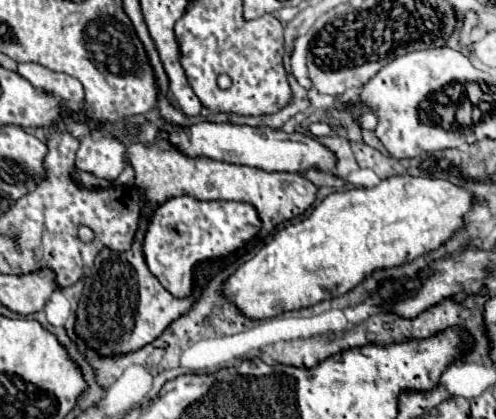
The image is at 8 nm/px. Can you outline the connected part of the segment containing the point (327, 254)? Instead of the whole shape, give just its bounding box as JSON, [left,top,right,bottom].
[225,175,477,319]

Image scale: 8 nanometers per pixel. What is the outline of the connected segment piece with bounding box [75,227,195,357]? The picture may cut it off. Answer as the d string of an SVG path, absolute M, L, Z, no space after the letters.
M139 227L131 251L101 251L95 259L91 275L85 279L85 289L77 307L75 333L99 357L119 357L153 343L175 319L185 315L195 299L175 299L151 275L145 255L143 239L147 227Z

